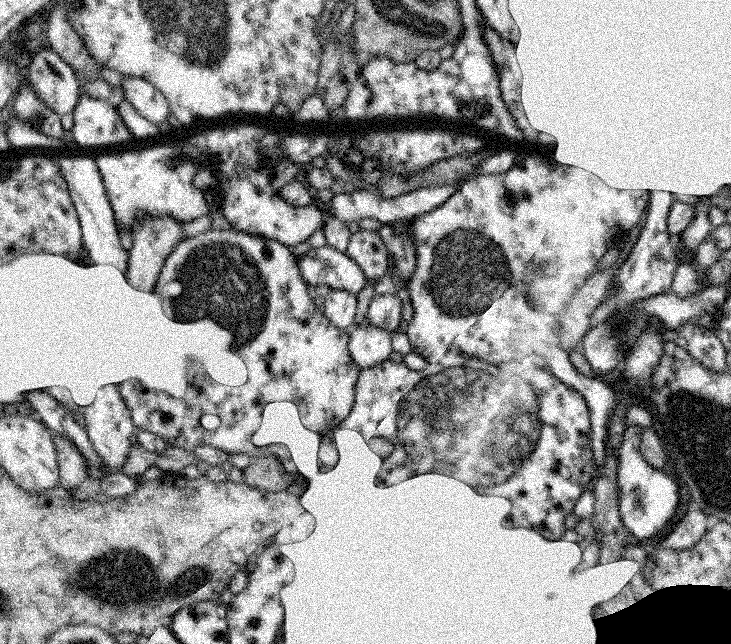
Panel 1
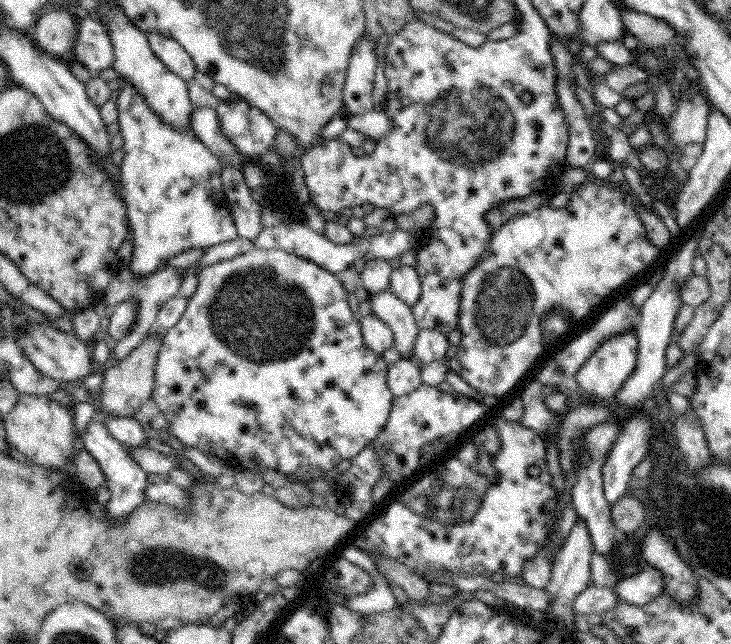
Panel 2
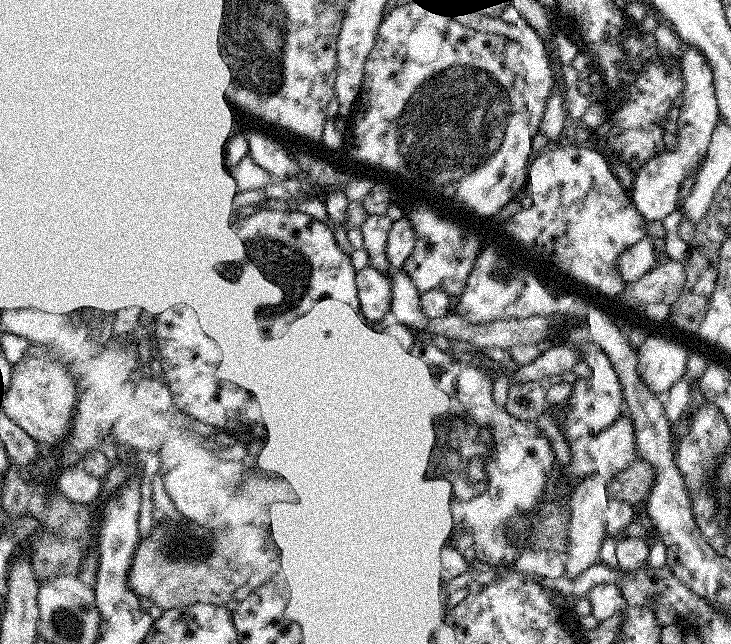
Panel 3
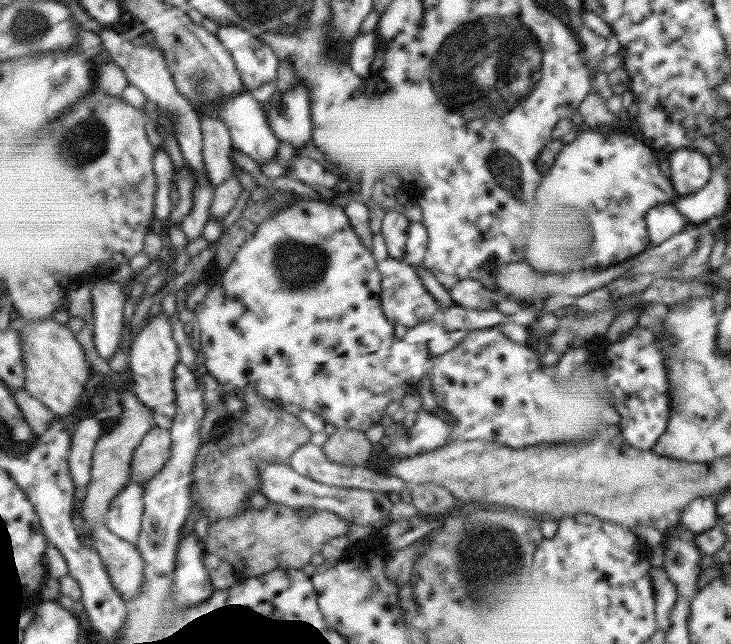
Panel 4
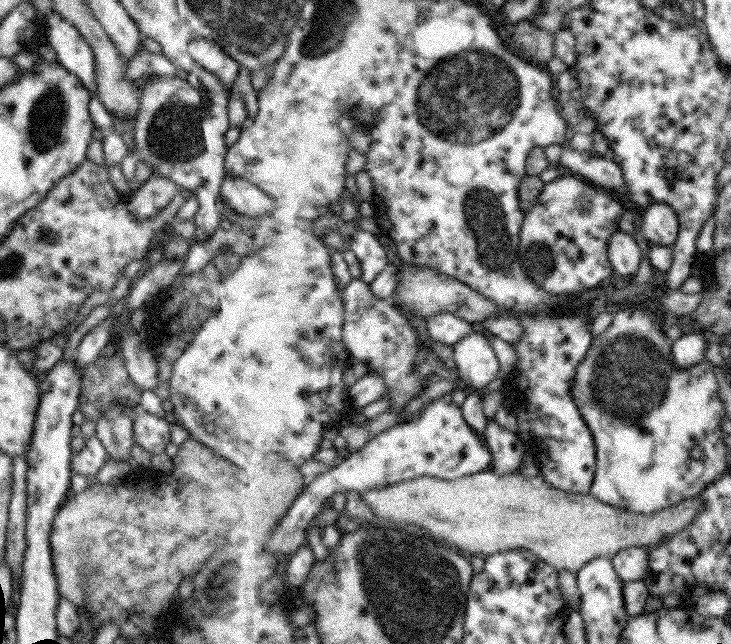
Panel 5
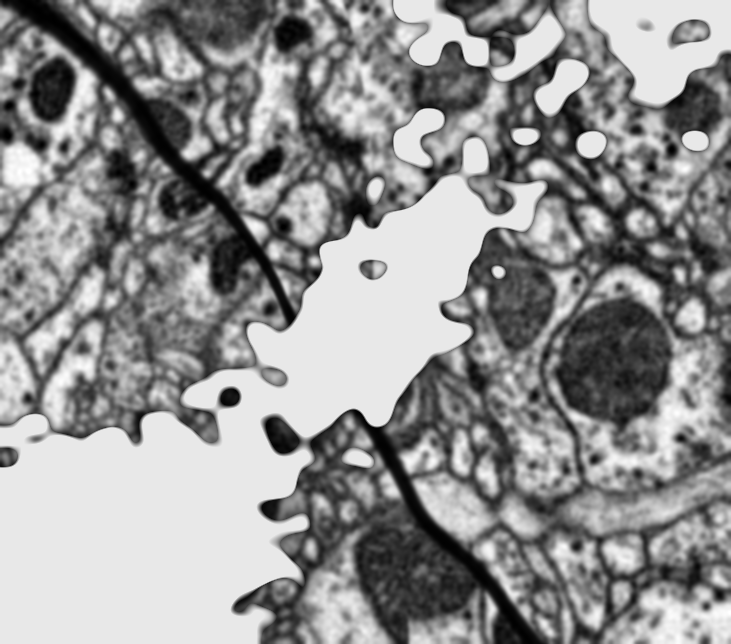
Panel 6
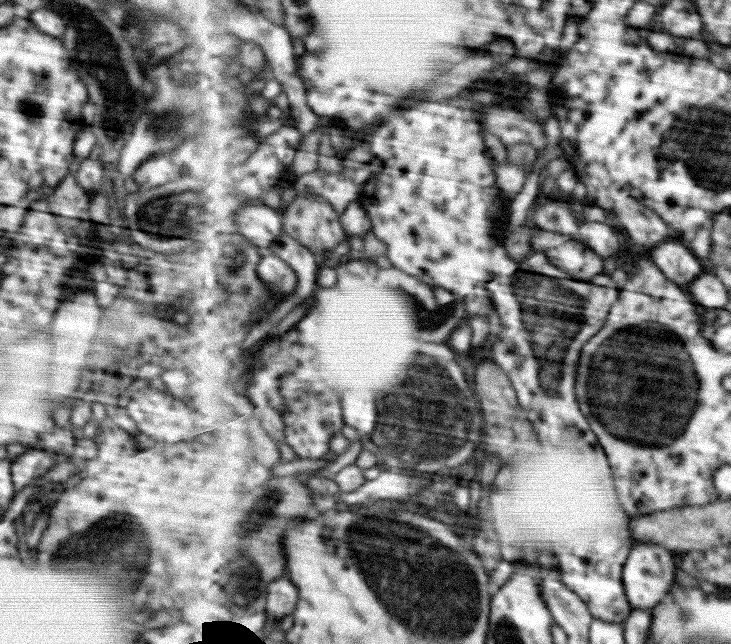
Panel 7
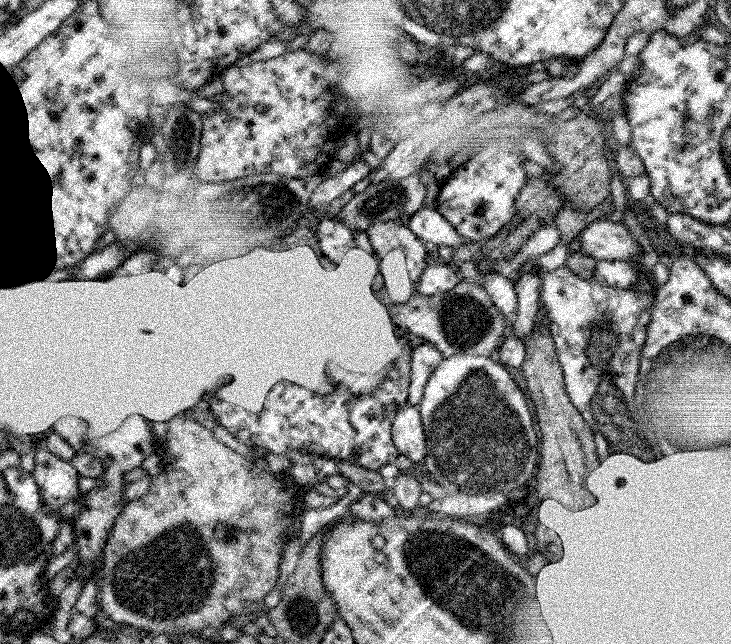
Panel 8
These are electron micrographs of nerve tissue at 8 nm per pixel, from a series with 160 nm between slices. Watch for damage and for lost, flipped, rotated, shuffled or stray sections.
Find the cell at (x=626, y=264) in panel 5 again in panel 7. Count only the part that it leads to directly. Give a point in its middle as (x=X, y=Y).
(x=602, y=240)

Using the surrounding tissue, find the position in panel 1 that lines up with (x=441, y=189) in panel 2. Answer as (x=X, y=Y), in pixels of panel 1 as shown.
(x=399, y=155)

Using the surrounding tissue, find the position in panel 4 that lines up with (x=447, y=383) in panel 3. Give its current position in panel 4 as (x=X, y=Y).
(x=508, y=352)

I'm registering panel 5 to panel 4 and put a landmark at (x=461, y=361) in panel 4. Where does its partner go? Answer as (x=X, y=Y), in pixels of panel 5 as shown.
(x=395, y=394)

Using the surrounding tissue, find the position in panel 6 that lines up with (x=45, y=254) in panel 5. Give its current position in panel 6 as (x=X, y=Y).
(x=51, y=232)

